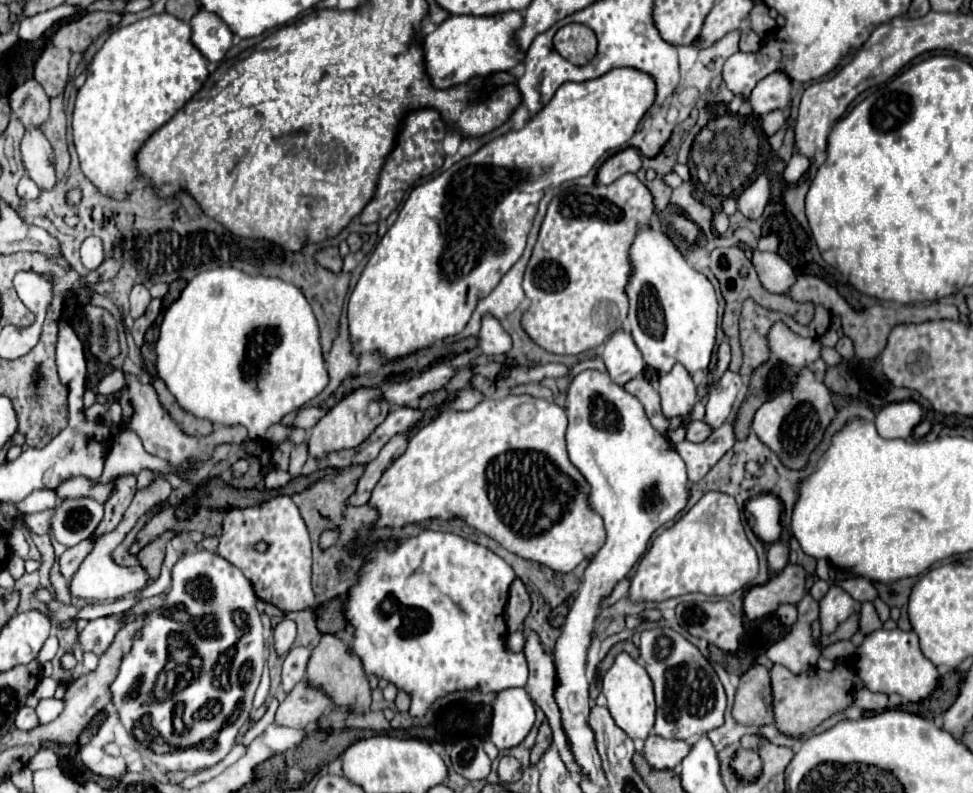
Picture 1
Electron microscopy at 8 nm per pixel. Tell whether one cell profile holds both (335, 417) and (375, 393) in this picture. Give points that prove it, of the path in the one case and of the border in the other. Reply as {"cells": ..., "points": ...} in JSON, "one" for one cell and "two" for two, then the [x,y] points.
{"cells":"one","points":[[353,402]]}

